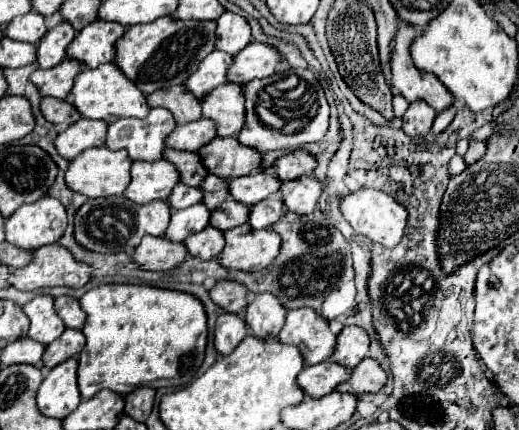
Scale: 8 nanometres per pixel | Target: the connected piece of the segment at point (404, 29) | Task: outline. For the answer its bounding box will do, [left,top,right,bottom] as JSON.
[391,23,453,113]

